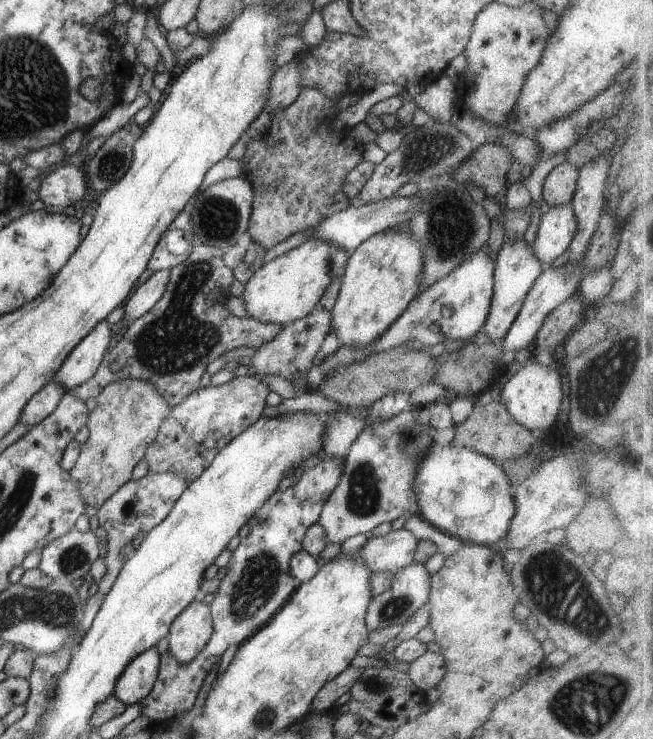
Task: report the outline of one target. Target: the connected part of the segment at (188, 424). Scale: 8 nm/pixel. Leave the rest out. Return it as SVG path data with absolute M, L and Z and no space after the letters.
M253 372L249 376L234 377L222 386L209 385L194 390L186 396L186 400L170 406L168 416L160 424L156 440L146 448L143 459L148 464L148 472L176 472L184 474L188 482L194 482L227 443L261 418L270 393L268 384Z

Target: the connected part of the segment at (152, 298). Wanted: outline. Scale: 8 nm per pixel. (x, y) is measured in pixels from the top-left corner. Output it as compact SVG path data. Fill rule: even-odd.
M170 269L160 270L152 274L144 284L138 286L138 288L130 294L127 302L123 305L128 320L134 322L148 312L148 310L152 310L156 302L158 302L158 300L164 296L164 292L166 292L168 276L170 276Z

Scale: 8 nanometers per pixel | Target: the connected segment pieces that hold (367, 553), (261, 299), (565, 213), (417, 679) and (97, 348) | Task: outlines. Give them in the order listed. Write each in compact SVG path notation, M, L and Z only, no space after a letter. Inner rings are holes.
M406 529L390 531L385 536L369 536L358 552L370 572L393 572L413 563L418 540Z
M320 238L306 240L298 248L274 258L250 274L240 296L248 315L264 324L270 322L283 327L301 320L318 307L330 282L343 276L347 260L346 250L332 242Z
M570 204L550 207L540 218L531 247L534 257L545 267L552 265L570 247L577 230L576 214Z
M426 651L420 658L410 662L407 674L415 688L428 695L444 678L445 658L439 653Z
M108 320L98 322L94 330L64 360L54 376L54 382L70 391L78 388L82 382L90 380L100 367L104 354L107 354L111 334L112 324Z

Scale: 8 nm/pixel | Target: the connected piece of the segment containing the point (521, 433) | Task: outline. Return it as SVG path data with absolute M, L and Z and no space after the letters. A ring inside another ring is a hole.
M487 396L474 399L474 411L462 424L457 425L456 436L451 445L474 450L486 457L491 457L499 464L530 452L532 444L534 444L532 438L536 436L536 433L515 422L502 402L489 399Z

